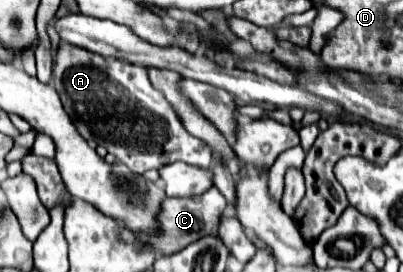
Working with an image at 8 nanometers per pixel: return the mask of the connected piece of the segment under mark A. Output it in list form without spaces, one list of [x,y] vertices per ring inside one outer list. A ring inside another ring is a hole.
[[[68,44],[58,48],[54,78],[54,88],[78,132],[84,138],[96,140],[132,172],[144,174],[146,170],[162,168],[178,160],[192,166],[210,168],[210,146],[184,130],[172,106],[162,98],[162,94],[158,94],[158,90],[152,88],[142,66],[116,58],[108,60],[100,54]]]

